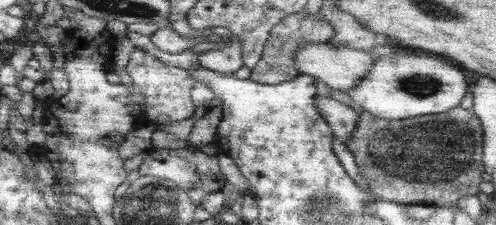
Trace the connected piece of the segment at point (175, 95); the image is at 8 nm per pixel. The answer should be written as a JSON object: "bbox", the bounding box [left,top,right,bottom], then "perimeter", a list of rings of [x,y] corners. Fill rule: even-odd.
{"bbox":[127,49,196,125],"perimeter":[[[136,49],[131,54],[131,62],[127,71],[134,81],[133,84],[145,94],[147,117],[150,122],[160,125],[192,118],[194,104],[190,100],[190,90],[194,89],[196,81],[189,71],[170,66],[170,64],[167,66],[156,56],[141,49]]]}

